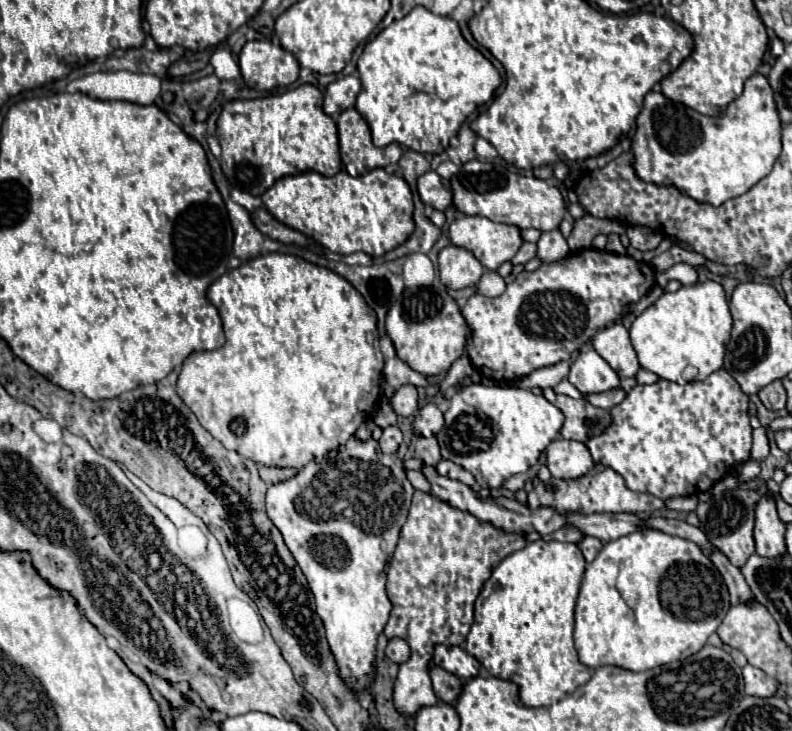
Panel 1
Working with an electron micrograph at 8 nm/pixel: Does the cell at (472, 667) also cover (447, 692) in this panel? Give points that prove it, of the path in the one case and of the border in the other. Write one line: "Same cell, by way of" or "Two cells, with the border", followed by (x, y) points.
Two cells, with the border (432, 665), (441, 667), (442, 669), (448, 671), (448, 673), (456, 675), (456, 677), (459, 677), (463, 682)

